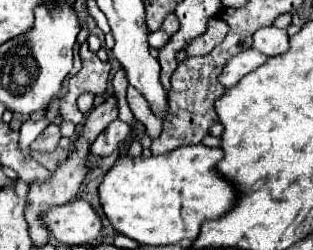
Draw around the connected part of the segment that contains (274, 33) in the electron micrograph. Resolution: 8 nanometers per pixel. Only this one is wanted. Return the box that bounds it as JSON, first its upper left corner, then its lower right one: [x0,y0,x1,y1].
[253,27,289,57]

